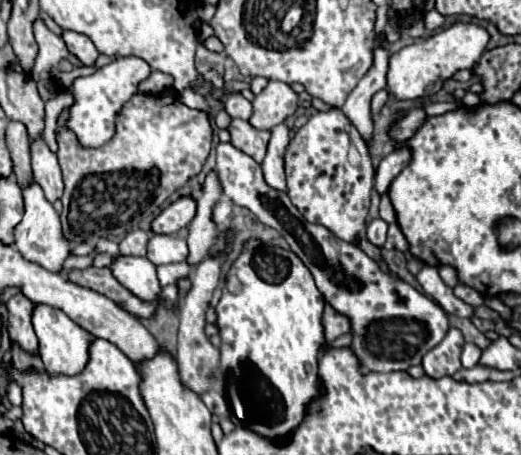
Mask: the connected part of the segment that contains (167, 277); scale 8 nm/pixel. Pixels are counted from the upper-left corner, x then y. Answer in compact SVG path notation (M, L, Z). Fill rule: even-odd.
M187 261L185 263L171 263L171 265L157 265L157 277L163 287L177 283L181 279L189 279L193 275L193 271L195 271L195 267L189 265Z

